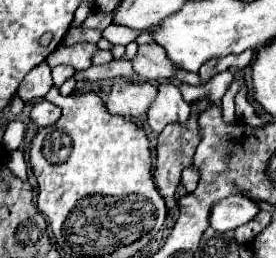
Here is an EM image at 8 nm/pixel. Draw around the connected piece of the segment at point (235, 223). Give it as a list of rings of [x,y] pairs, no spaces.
[[[230,195],[230,197],[224,197],[212,205],[210,227],[220,233],[232,231],[232,229],[248,223],[250,219],[254,219],[258,211],[260,209],[248,197]]]

